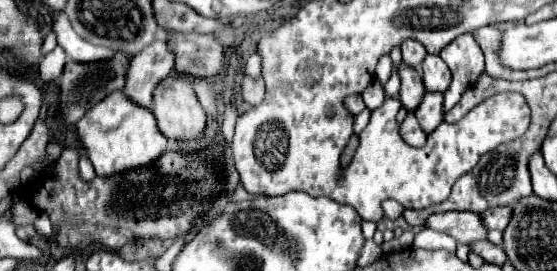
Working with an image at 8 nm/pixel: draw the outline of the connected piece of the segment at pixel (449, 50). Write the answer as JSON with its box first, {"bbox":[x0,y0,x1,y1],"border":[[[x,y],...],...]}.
{"bbox":[439,33,485,111],"border":[[[471,33],[459,35],[439,53],[439,57],[453,73],[451,87],[445,93],[445,111],[449,111],[459,101],[459,97],[477,83],[479,75],[485,71],[485,61],[481,47]]]}

